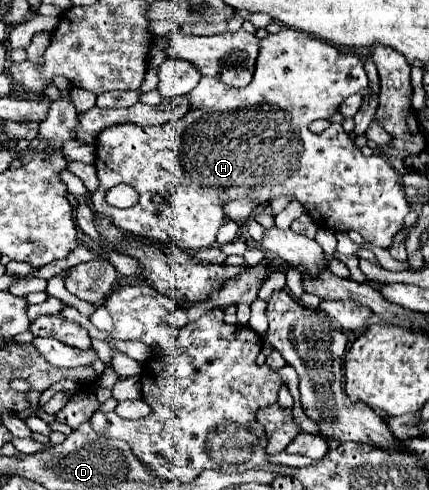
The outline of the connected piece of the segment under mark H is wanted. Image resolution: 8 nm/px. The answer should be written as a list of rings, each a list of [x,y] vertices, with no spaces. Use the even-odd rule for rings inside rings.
[[[281,27],[277,35],[261,39],[253,81],[247,87],[237,89],[217,83],[213,77],[203,77],[187,94],[191,109],[183,119],[155,127],[119,123],[103,129],[95,141],[95,167],[101,185],[91,193],[91,207],[123,231],[153,241],[171,241],[187,253],[197,253],[215,245],[217,231],[225,219],[223,205],[227,201],[251,197],[259,207],[265,207],[269,201],[287,195],[297,199],[319,227],[335,233],[357,231],[365,241],[385,249],[391,245],[393,235],[403,227],[405,213],[409,211],[399,175],[385,157],[377,153],[373,159],[363,157],[337,123],[331,123],[321,135],[309,131],[309,123],[315,119],[331,119],[339,111],[343,99],[355,93],[365,93],[365,87],[367,73],[357,53],[341,51],[297,29]],[[119,183],[127,183],[139,193],[139,203],[135,207],[117,209],[105,203],[107,189]],[[155,195],[161,195],[163,201],[153,203]]]

